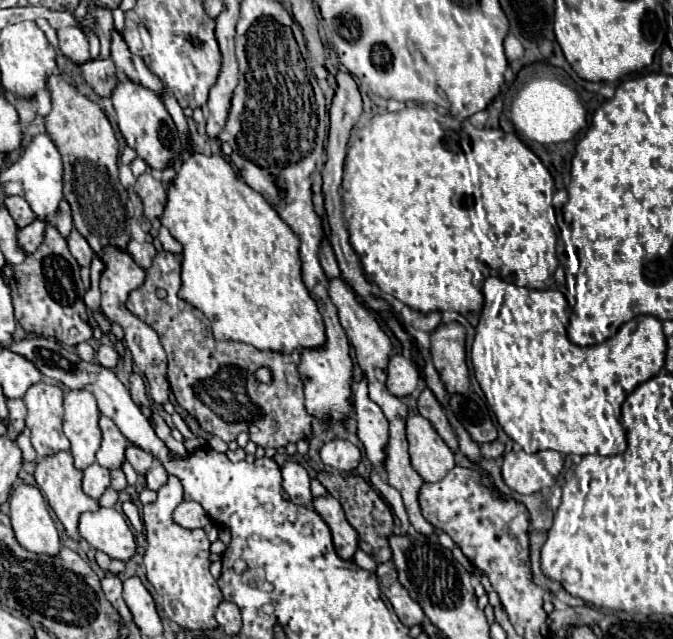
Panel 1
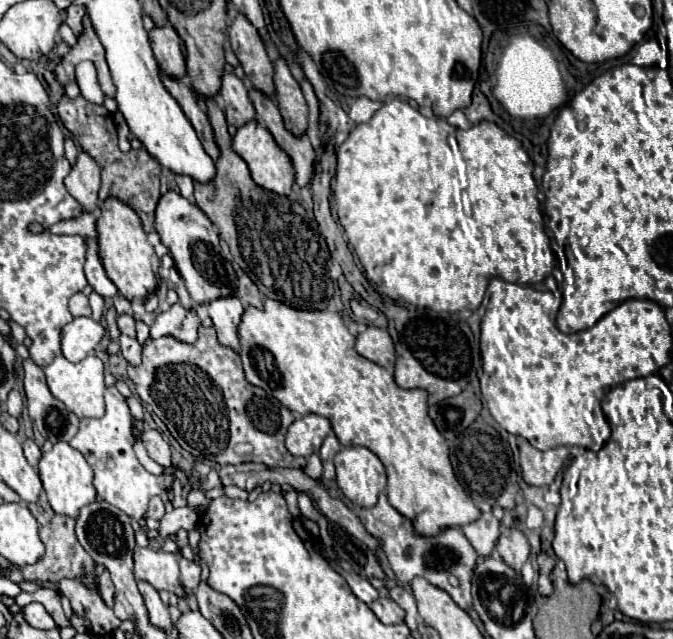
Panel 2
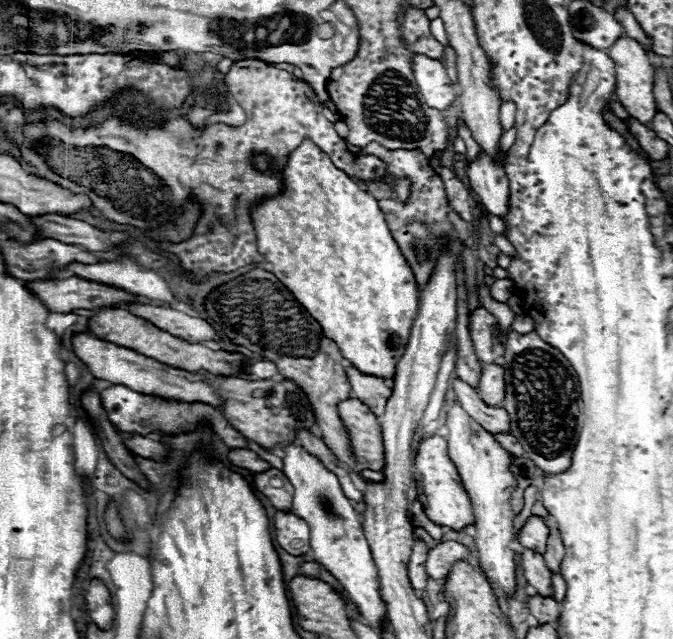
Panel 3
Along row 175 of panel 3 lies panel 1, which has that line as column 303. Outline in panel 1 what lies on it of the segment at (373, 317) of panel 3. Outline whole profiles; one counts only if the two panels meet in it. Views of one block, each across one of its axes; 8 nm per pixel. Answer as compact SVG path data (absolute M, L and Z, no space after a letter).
M190 152L190 156L182 162L182 166L178 168L176 178L168 184L168 204L166 210L160 218L162 226L166 226L170 230L170 234L184 246L182 252L182 288L178 292L178 296L182 300L186 300L188 304L196 306L210 322L212 322L212 332L216 340L238 340L238 342L246 342L252 344L260 350L278 350L278 352L292 352L294 348L316 348L322 346L326 336L324 336L324 322L322 316L316 308L316 302L310 298L304 282L302 282L302 260L300 260L300 242L298 236L290 230L290 226L278 216L278 212L264 200L264 196L260 196L256 190L252 190L248 184L244 184L244 180L234 172L234 168L230 166L228 160L224 160L220 154L202 154L202 152Z

